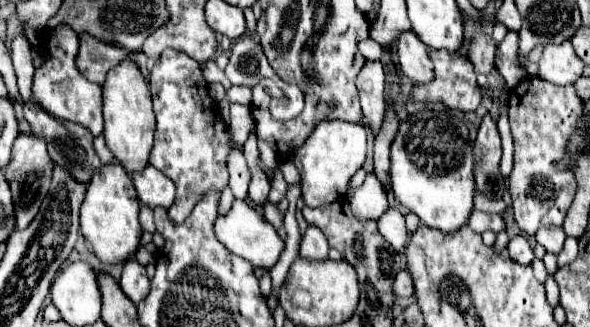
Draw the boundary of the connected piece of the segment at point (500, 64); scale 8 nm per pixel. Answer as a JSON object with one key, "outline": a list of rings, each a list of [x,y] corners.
{"outline":[[[508,31],[504,41],[498,45],[496,69],[506,79],[510,89],[514,89],[518,85],[518,81],[522,81],[526,77],[526,73],[520,71],[520,67],[516,65],[516,55],[518,55],[518,33]]]}

